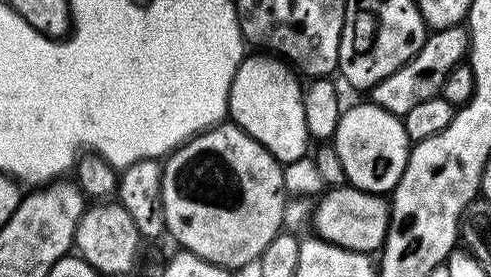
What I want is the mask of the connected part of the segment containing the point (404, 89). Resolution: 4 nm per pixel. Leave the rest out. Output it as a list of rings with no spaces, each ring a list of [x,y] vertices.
[[[464,25],[432,31],[414,58],[406,61],[394,73],[390,73],[390,77],[378,81],[370,88],[371,102],[386,109],[391,115],[403,117],[421,101],[437,98],[444,90],[444,82],[450,69],[461,66],[465,62],[469,42],[468,29]]]

